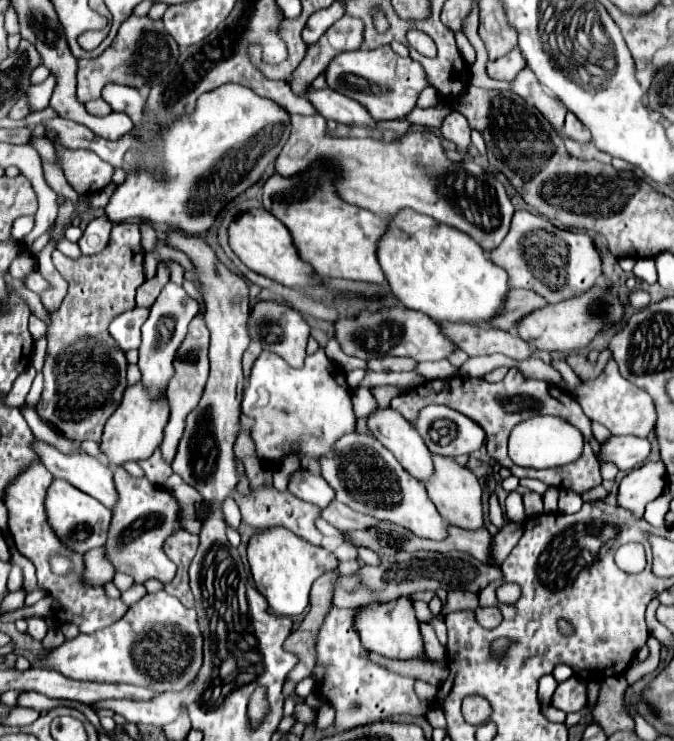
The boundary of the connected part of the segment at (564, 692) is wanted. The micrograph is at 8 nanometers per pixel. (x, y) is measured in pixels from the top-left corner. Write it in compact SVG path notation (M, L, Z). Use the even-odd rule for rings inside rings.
M569 677L567 681L559 683L551 705L565 713L575 713L587 705L587 683L579 677Z

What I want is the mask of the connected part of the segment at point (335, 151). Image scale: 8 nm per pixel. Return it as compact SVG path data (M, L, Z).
M319 113L309 115L309 117L291 115L291 127L293 127L291 137L275 161L275 171L279 175L295 175L299 171L305 171L317 159L329 159L331 163L335 163L335 169L341 173L341 177L337 179L337 189L339 189L339 195L347 203L369 209L371 213L385 217L385 219L393 219L403 209L413 209L417 213L437 219L439 223L451 225L451 227L471 235L487 253L491 253L495 247L499 247L499 243L505 239L509 225L511 225L511 217L515 213L515 209L505 193L505 187L493 175L485 173L475 163L459 165L459 163L449 161L445 157L439 137L433 135L431 131L407 133L407 135L403 135L403 139L397 139L393 143L379 143L369 137L365 137L365 139L361 139L361 137L331 139L327 135L327 121Z

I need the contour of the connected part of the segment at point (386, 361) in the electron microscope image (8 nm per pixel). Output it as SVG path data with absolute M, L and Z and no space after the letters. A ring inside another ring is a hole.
M383 357L383 359L369 359L369 371L413 371L417 365L415 359L409 357Z

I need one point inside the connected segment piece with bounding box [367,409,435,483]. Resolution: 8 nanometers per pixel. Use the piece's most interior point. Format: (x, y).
(397, 434)

